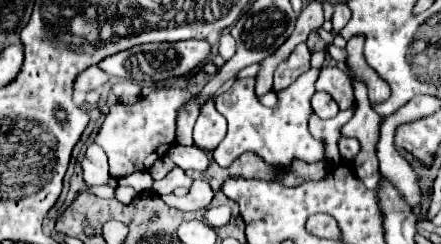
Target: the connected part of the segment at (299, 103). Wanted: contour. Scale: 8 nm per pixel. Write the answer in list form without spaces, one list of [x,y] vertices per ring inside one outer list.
[[[309,69],[299,76],[287,90],[279,92],[279,106],[277,108],[265,108],[253,94],[255,80],[253,78],[239,78],[231,90],[219,94],[213,98],[215,108],[219,114],[223,114],[229,122],[227,136],[223,142],[213,150],[213,160],[221,168],[229,166],[244,152],[253,152],[259,158],[263,158],[267,164],[291,170],[291,162],[301,160],[313,163],[325,160],[325,152],[321,150],[321,144],[311,138],[307,130],[307,120],[311,114],[311,100],[315,93],[315,80],[319,70]]]

